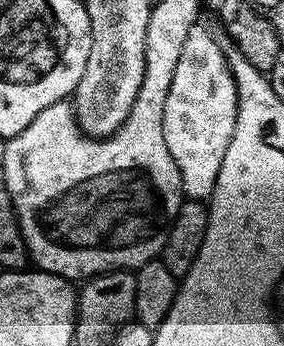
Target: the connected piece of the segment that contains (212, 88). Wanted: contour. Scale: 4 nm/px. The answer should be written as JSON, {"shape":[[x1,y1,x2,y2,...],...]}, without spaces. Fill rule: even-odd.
{"shape":[[198,25,190,29,182,57,178,57,178,66,174,71,174,81,170,81,170,97,166,97,166,113,162,117,162,137,166,137,166,149,178,165,182,177,182,189,190,199,207,200,218,181,218,169,222,169,222,160,226,158,226,149,230,149,230,137,234,137,234,125,238,117,238,97,234,77,228,68,228,56,225,48,204,28]]}

